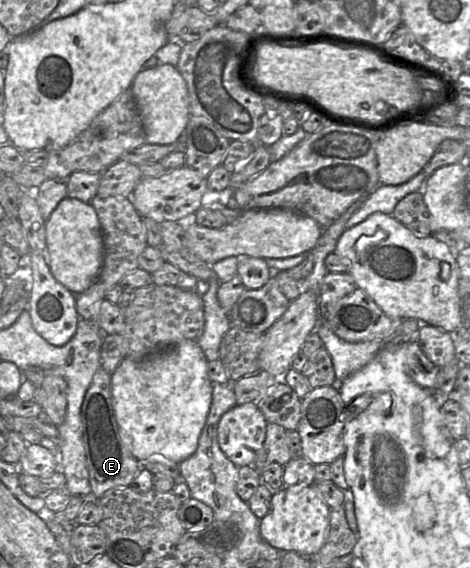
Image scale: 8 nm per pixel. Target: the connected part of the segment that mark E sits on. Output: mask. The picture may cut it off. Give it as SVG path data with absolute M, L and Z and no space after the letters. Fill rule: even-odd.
M102 367L96 370L81 406L83 443L92 495L96 500L113 488L130 486L141 468L120 435L112 405L111 375Z

